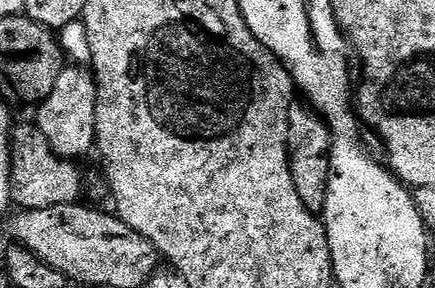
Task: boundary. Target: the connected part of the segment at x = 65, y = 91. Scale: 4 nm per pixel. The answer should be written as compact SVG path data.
M64 66L57 74L57 83L47 99L37 107L35 125L42 132L52 151L62 159L80 159L94 149L96 124L95 101L99 98L99 85L86 67Z

